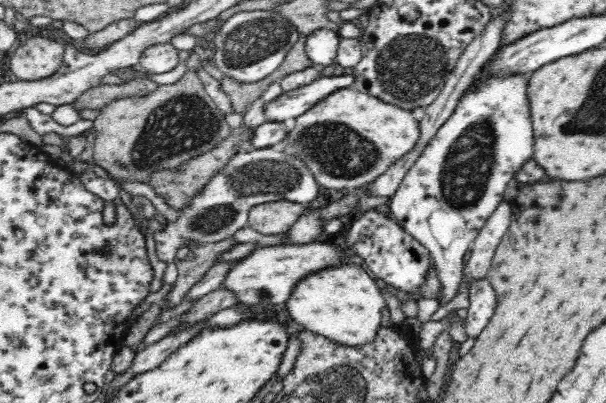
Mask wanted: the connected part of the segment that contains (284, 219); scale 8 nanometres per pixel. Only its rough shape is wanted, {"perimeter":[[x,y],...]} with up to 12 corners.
{"perimeter":[[274,201],[249,212],[247,226],[263,235],[286,234],[306,204]]}

